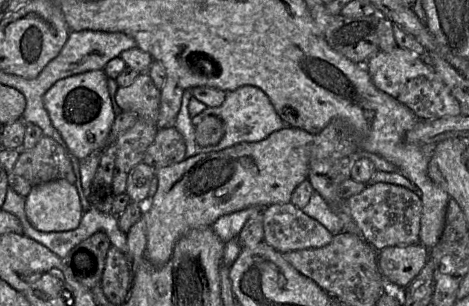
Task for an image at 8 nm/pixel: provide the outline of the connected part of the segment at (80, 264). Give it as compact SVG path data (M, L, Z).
M97 232L83 240L62 259L74 278L89 289L100 285L107 252L111 244L104 232Z

